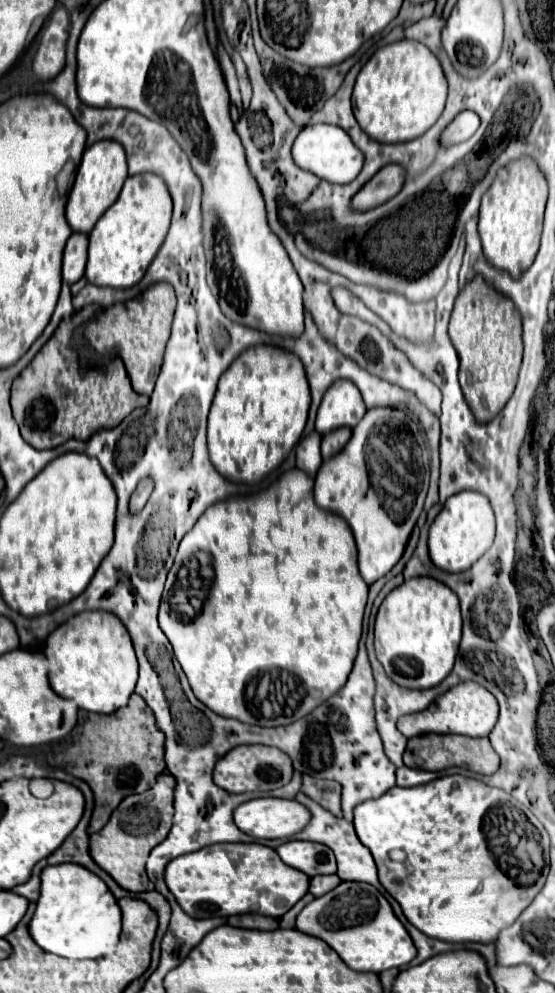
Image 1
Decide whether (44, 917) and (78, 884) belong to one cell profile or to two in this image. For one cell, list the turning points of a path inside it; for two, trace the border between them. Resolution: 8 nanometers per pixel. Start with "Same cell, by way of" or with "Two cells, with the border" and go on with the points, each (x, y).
Same cell, by way of (62, 905)

